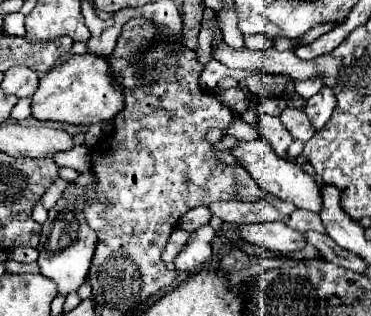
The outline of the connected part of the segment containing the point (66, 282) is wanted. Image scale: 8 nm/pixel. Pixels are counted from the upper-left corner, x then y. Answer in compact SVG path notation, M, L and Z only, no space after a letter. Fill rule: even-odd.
M72 195L58 199L58 203L48 211L48 221L42 225L40 245L36 247L40 253L40 273L58 285L58 295L70 295L78 291L78 287L88 277L90 261L96 249L96 233L84 221L84 215L80 211L82 205L84 203Z

